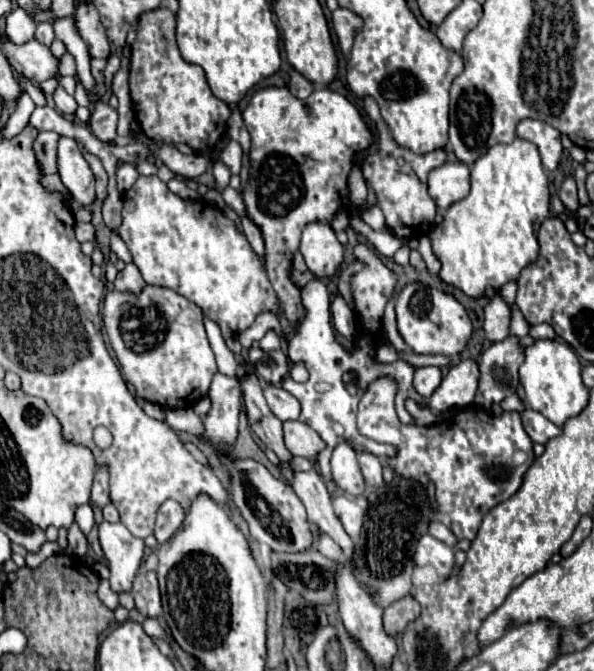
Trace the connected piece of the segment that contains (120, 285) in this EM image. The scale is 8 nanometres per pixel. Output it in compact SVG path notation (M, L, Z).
M126 264L126 268L124 268L122 272L118 272L118 276L116 276L116 280L114 280L114 286L116 286L116 290L120 290L120 292L138 294L138 292L146 286L146 282L144 282L140 270L138 270L134 264Z

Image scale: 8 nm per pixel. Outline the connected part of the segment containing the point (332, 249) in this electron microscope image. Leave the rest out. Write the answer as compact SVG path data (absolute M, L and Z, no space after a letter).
M308 224L302 232L300 250L308 270L318 280L334 276L344 262L344 248L336 240L336 234L330 224Z

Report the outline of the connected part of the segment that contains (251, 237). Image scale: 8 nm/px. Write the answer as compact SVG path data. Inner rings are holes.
M242 218L242 226L244 226L244 232L246 232L246 238L248 238L250 246L262 258L264 256L264 242L262 242L262 234L260 234L258 226L254 226L254 222L250 222L248 218Z

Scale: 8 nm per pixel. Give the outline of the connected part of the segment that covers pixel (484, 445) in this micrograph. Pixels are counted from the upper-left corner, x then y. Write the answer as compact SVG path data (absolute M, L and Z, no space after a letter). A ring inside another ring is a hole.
M378 378L376 382L372 382L358 406L358 432L370 440L398 446L398 454L390 458L390 466L394 474L404 478L414 478L422 484L428 484L432 480L436 486L436 498L448 496L448 504L440 506L438 512L430 512L430 516L446 524L456 534L458 540L462 538L474 540L482 518L488 514L492 506L496 506L496 498L500 504L508 500L512 494L516 494L516 490L522 484L524 472L534 460L532 440L522 428L520 412L502 412L500 416L494 416L492 412L480 406L474 406L474 410L466 408L458 412L458 416L454 416L454 424L442 422L432 426L414 426L414 424L406 426L396 416L394 396L396 396L394 380ZM516 450L524 450L528 454L528 460L514 468L512 454ZM494 460L498 462L498 470L494 466ZM452 476L466 486L466 494L462 498L472 502L474 508L462 508L462 504L458 504L454 494L446 494L446 492L458 492L458 484L454 484L452 488L448 486Z

